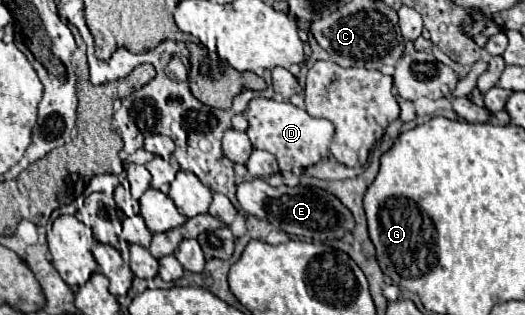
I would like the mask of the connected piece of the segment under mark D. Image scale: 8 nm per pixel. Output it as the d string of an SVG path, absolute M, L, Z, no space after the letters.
M252 98L246 110L246 120L246 134L252 146L272 152L278 160L280 172L290 172L292 168L308 168L328 156L328 148L334 136L334 124L330 120L312 118L306 110L292 106L290 102Z

